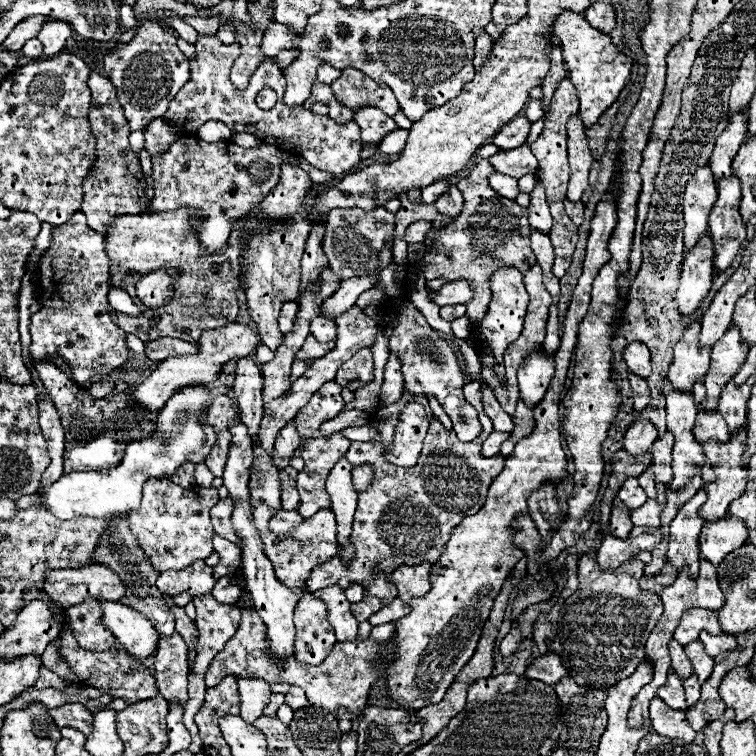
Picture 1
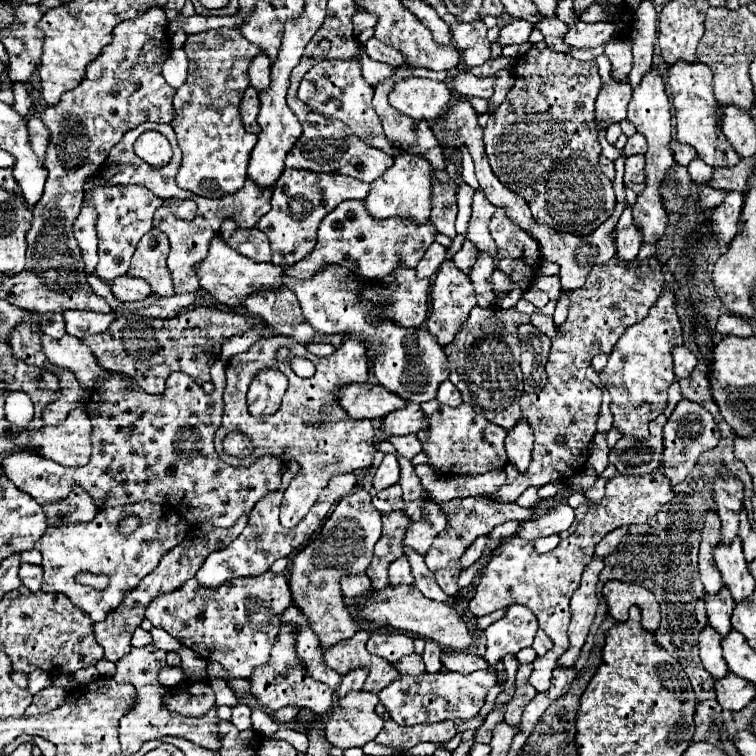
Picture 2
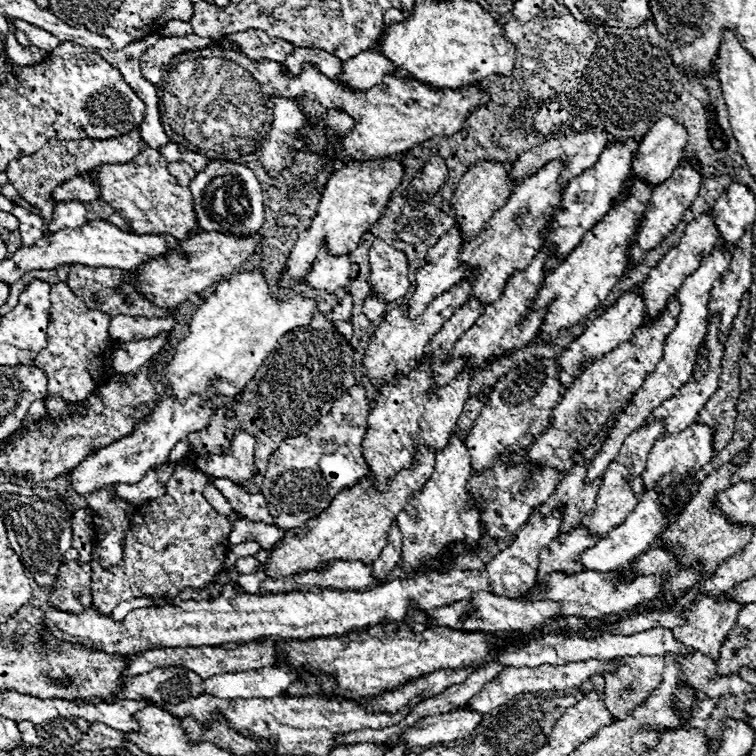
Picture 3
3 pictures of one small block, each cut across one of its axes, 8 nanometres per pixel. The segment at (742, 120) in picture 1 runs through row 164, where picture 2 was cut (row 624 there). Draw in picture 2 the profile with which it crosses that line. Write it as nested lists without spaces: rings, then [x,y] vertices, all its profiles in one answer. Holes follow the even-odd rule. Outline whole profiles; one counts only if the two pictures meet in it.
[[[720,588],[720,592],[716,594],[706,594],[704,596],[704,604],[706,604],[706,614],[708,614],[708,622],[710,626],[726,636],[730,630],[732,630],[732,624],[730,624],[730,616],[732,616],[732,610],[734,610],[734,600],[728,592],[728,588]]]

